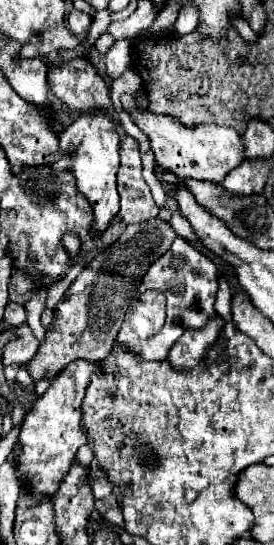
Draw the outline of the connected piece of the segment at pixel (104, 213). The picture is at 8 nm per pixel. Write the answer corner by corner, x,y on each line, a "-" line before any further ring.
88,112
88,116
78,116
70,126
60,132
60,148
70,154
70,170
76,176
78,190
88,198
94,208
94,234
100,234
108,228
110,220
120,210
118,190
116,190
116,172
118,172
118,144
120,134
116,132
116,124
104,116
104,112

